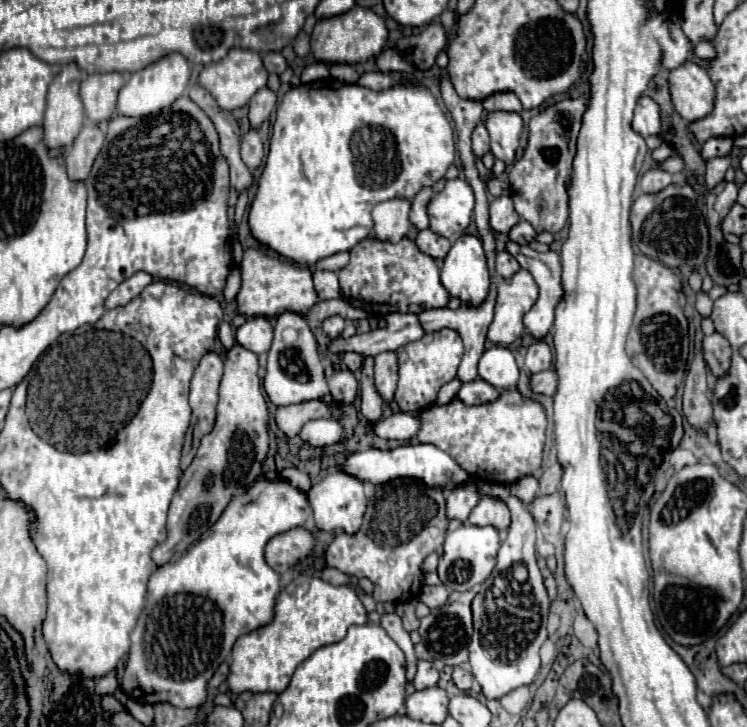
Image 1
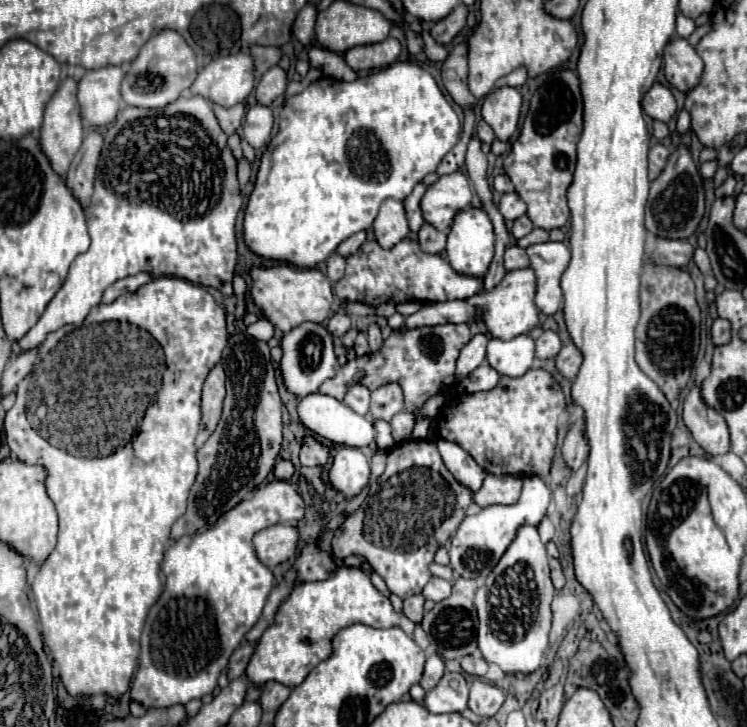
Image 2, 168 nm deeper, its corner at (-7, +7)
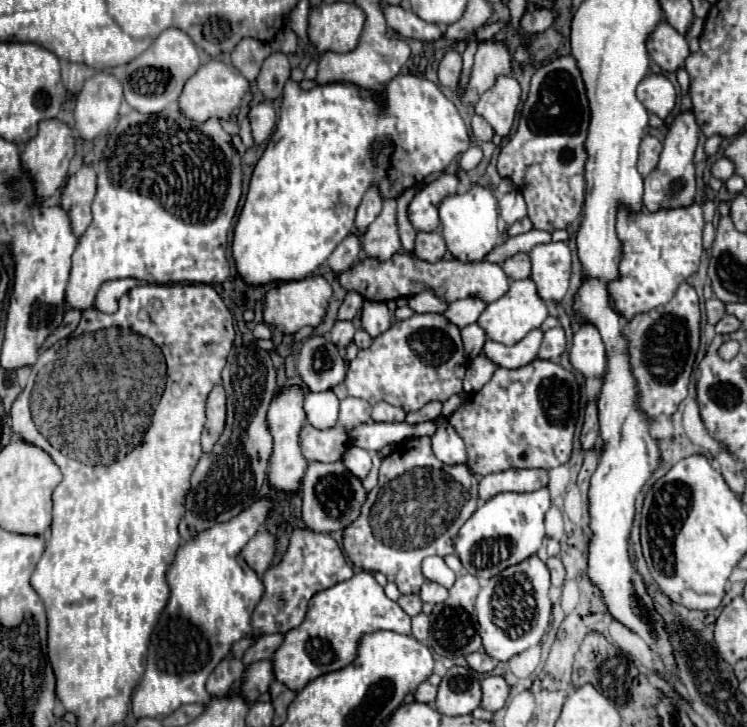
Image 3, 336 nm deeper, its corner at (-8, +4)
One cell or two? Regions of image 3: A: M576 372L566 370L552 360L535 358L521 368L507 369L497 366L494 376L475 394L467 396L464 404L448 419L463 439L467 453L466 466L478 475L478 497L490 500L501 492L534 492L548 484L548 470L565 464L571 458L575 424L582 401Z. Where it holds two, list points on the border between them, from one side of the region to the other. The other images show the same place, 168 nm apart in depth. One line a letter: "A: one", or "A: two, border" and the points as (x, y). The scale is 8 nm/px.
A: two, border (547, 470), (542, 467), (511, 467), (487, 473), (479, 478)

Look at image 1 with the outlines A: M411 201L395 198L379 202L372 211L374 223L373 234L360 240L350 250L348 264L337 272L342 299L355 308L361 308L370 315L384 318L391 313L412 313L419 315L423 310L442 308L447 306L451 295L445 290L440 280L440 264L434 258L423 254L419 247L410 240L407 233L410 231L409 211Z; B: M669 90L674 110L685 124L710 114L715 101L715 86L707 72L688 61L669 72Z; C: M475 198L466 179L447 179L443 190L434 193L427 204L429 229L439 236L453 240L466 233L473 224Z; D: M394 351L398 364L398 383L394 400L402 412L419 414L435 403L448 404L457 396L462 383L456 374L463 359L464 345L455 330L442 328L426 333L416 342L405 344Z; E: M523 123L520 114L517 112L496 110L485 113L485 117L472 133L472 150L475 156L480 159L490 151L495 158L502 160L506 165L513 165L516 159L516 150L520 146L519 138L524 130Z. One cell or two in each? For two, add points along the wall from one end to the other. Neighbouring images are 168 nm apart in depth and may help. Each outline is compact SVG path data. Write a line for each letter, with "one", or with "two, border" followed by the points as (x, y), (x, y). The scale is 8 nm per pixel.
A: two, border (372, 235), (382, 241), (391, 242), (405, 237)
B: one
C: one
D: two, border (455, 377), (448, 380), (438, 390), (436, 402)
E: two, border (483, 120), (484, 128), (489, 137), (490, 150)

